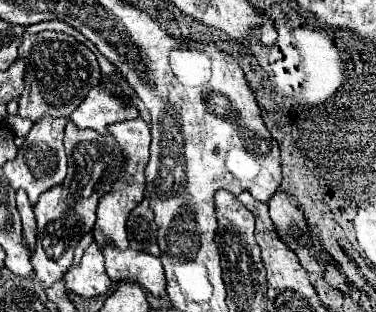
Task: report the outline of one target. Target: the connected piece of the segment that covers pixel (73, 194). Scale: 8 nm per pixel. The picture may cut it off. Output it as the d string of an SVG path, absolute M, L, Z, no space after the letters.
M72 120L66 124L64 146L68 154L68 176L62 188L52 188L50 192L38 198L34 206L36 222L38 222L38 242L34 248L34 256L30 258L34 266L36 278L44 286L52 286L54 282L62 280L64 272L72 266L72 254L78 240L94 228L96 220L96 206L98 200L110 192L114 180L120 178L122 168L126 166L126 156L118 144L114 144L114 136L98 134L90 128L80 130L74 126Z

